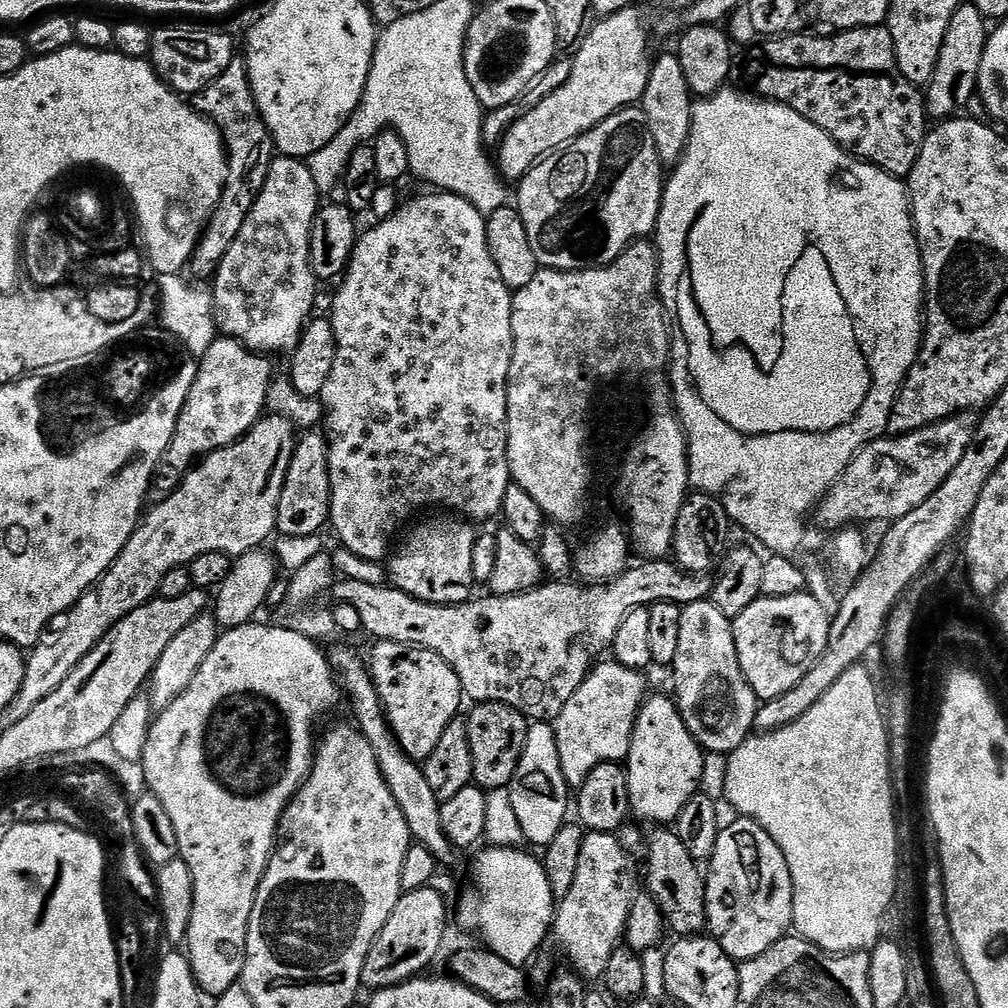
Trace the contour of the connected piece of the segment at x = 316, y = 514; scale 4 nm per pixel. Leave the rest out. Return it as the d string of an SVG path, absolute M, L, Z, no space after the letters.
M308 430L299 437L296 452L282 486L282 498L278 502L276 532L290 540L307 540L315 537L330 520L330 474L328 473L328 442L320 430Z

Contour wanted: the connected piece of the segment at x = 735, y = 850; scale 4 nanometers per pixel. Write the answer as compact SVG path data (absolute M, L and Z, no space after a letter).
M736 818L733 824L725 823L721 827L719 834L716 835L716 845L710 854L712 865L706 868L706 906L708 907L707 927L710 929L712 939L719 942L722 950L726 950L726 954L731 956L737 962L753 960L758 958L766 950L770 950L770 946L774 946L779 940L789 935L792 928L792 879L790 878L790 866L786 866L786 858L782 854L782 850L774 842L774 838L770 838L770 834L766 834L766 830L762 830L762 826L755 824L753 820Z

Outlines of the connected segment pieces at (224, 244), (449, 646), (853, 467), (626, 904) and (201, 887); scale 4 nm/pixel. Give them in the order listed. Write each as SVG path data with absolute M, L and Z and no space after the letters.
M234 58L222 75L214 78L210 86L206 86L206 90L191 97L190 103L200 115L215 124L224 143L224 154L228 158L228 177L224 183L224 193L216 203L212 219L208 221L208 226L204 229L190 261L191 267L196 267L198 275L211 277L226 250L230 250L234 238L238 238L238 230L242 230L242 222L246 222L246 214L250 214L262 190L264 179L274 159L274 145L270 130L260 116L258 102L252 93L243 59Z
M665 558L663 560L644 560L640 562L637 568L635 566L629 567L621 576L617 576L614 580L591 586L583 586L578 582L575 582L576 584L572 584L573 582L549 583L541 583L539 586L529 590L529 592L520 592L516 596L487 594L488 596L482 597L481 600L472 598L463 604L431 604L430 602L419 600L410 594L406 594L401 588L395 586L379 588L378 585L367 584L364 580L344 580L341 584L339 581L331 589L330 596L333 596L333 601L352 606L358 612L361 629L364 632L368 631L372 635L372 638L376 640L389 640L390 642L398 642L399 644L409 644L411 648L425 648L434 654L438 654L438 658L442 658L442 662L446 662L446 666L450 666L450 670L454 670L454 674L458 674L460 691L467 699L469 696L472 702L476 704L505 704L521 712L522 715L528 717L529 721L552 722L562 714L562 706L566 706L566 702L570 702L570 698L574 698L574 690L578 690L578 686L582 686L582 682L587 678L588 673L592 671L594 661L597 659L595 656L599 652L607 653L611 649L614 638L618 634L618 626L622 626L626 614L630 614L639 608L648 608L649 606L653 606L652 604L676 604L675 606L683 606L685 604L693 604L699 600L707 600L712 595L714 580L708 574L691 575L671 559Z
M964 418L941 420L928 428L920 428L905 436L881 438L865 444L820 501L814 520L824 528L843 530L859 525L859 520L891 522L910 514L929 500L950 478L950 470L962 462L962 454L972 441L973 429Z
M588 832L585 835L573 885L566 896L558 900L556 918L552 922L551 939L556 939L557 946L572 963L569 965L584 978L603 977L606 962L610 962L610 954L614 954L616 947L625 939L630 910L638 895L636 876L632 873L632 860L620 838L610 832Z
M249 622L237 628L229 628L217 639L214 650L206 654L206 662L202 662L190 686L186 686L184 693L165 707L168 709L161 716L159 713L152 720L142 761L147 791L156 796L158 802L162 802L162 806L166 806L166 814L170 814L170 822L174 822L174 834L178 834L179 859L184 860L186 866L190 866L190 874L194 878L194 910L188 927L186 955L190 974L196 980L197 988L201 993L208 995L209 992L212 998L219 998L226 990L233 988L244 975L250 914L254 910L254 898L258 894L258 886L262 882L264 872L268 869L268 861L272 859L276 847L280 820L288 808L288 803L295 798L300 785L312 772L314 759L312 731L315 730L316 723L319 722L320 716L326 715L339 700L342 700L342 692L338 687L332 666L328 662L325 649L315 639L292 629L273 626L271 623L270 625L256 623Z

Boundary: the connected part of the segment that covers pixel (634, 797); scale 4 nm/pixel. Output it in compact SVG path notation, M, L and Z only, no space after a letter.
M649 695L640 707L626 761L631 815L649 820L652 826L668 826L675 822L680 811L701 791L704 759L706 753L690 730L686 730L675 699L671 695Z

